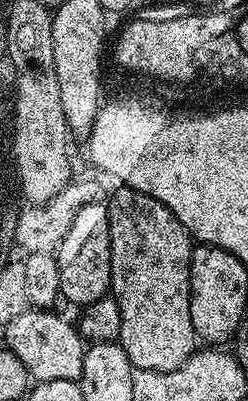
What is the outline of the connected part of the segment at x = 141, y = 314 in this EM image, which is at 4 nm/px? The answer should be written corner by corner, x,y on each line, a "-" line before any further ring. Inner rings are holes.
117,188
113,199
108,199
109,231
111,232
111,296
119,304
119,341
123,352
127,352
127,360
131,360
134,371
150,370
151,372
171,372
184,364
198,349
199,339
195,328
191,324
191,300
189,299
189,261
191,260
191,235
184,224
180,222
167,207
159,200
155,200
150,194
144,194
138,190

